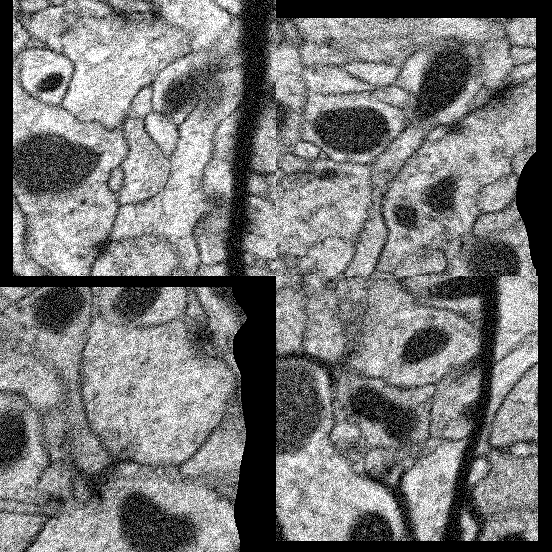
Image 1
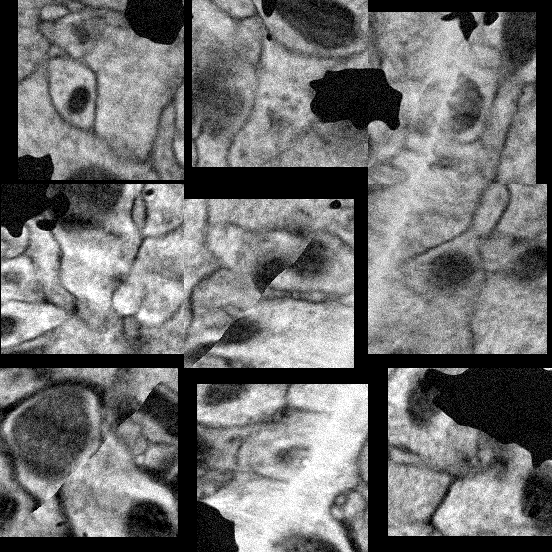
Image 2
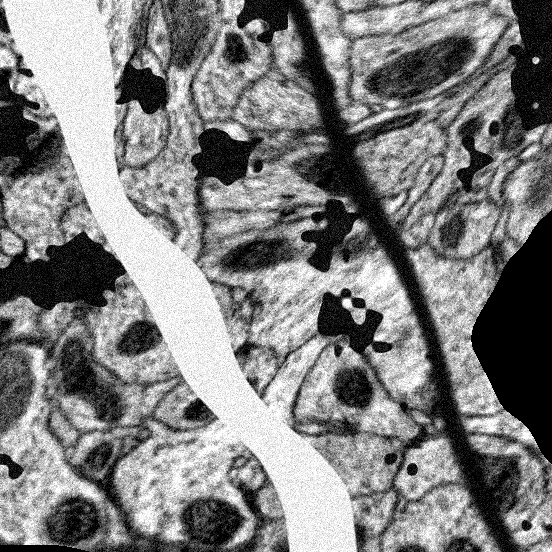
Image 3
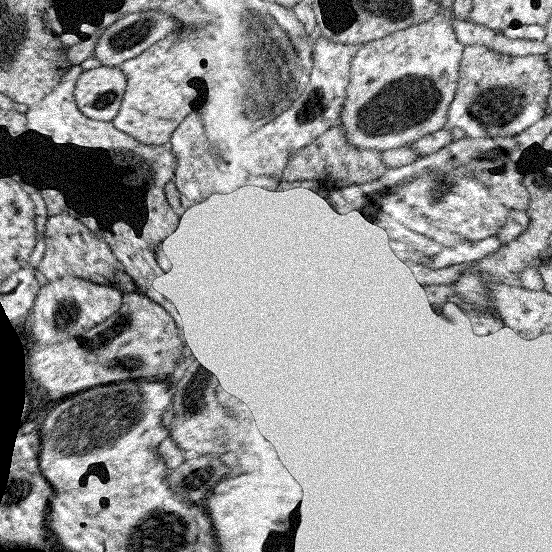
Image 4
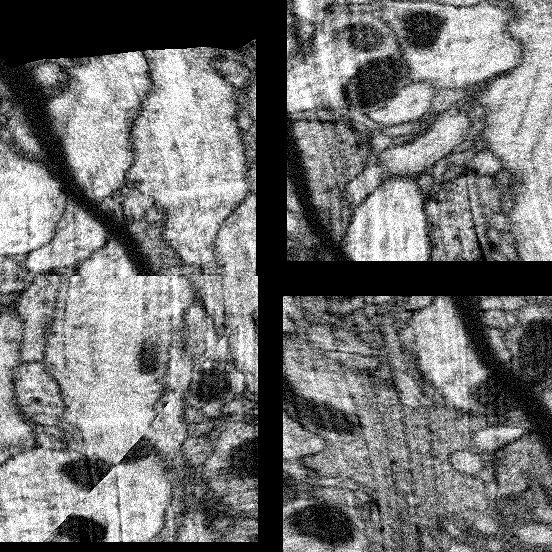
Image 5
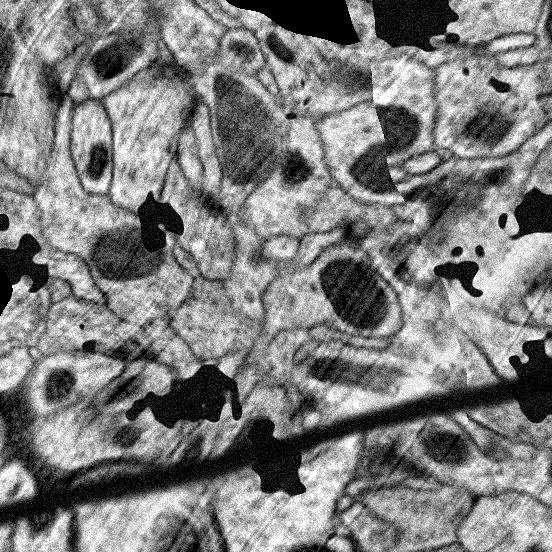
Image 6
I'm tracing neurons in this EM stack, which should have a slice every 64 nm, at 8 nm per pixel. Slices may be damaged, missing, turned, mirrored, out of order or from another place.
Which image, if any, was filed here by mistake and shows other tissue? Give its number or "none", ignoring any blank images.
5

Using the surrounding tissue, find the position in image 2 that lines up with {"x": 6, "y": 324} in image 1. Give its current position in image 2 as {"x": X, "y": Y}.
{"x": 394, "y": 288}

